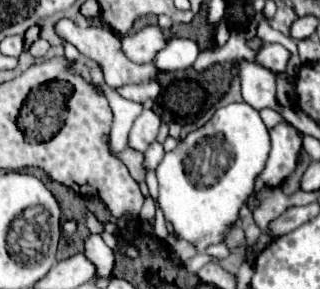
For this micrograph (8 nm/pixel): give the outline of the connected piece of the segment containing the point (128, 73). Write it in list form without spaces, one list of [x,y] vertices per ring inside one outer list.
[[[59,20],[57,24],[57,34],[63,36],[67,42],[71,42],[81,54],[93,58],[95,62],[101,64],[103,72],[105,72],[105,80],[111,88],[121,88],[125,84],[143,84],[143,82],[151,82],[157,80],[159,70],[155,68],[155,64],[135,64],[131,62],[123,50],[121,50],[121,42],[117,40],[117,34],[113,30],[105,30],[99,26],[77,26],[71,20]]]

